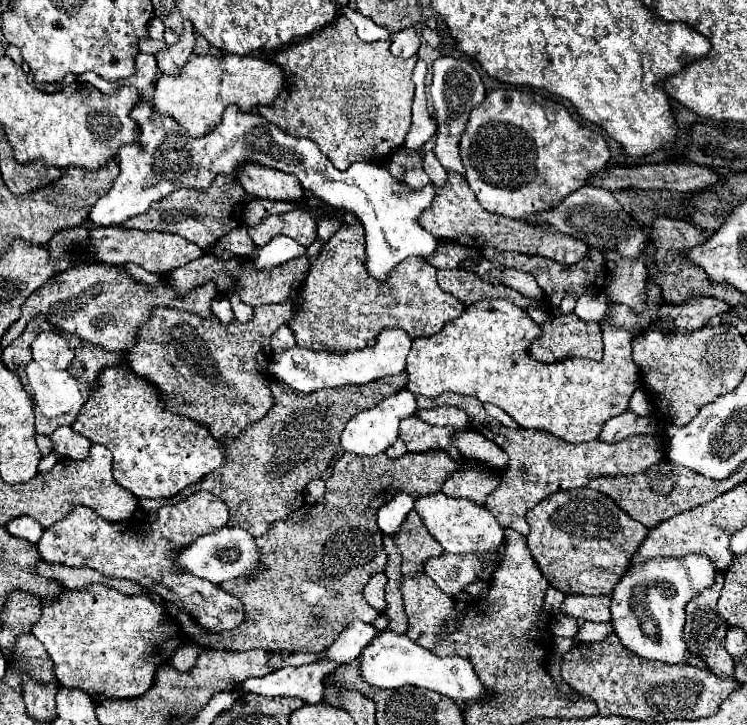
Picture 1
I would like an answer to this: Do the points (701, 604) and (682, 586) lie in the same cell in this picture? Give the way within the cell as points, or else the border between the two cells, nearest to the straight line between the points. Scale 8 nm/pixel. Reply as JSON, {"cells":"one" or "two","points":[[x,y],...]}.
{"cells":"two","points":[[690,654],[684,640],[685,607],[695,595],[713,586],[714,576],[718,570]]}

